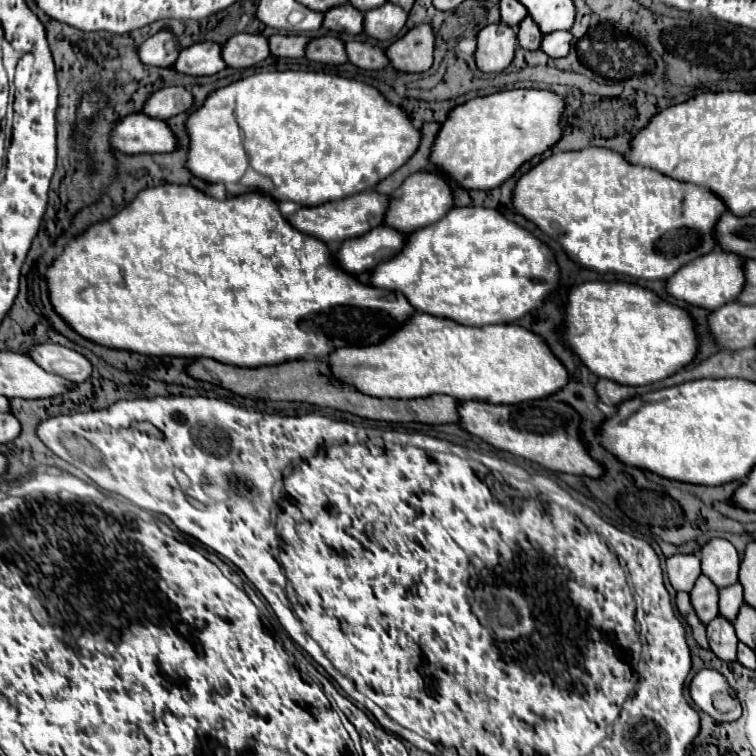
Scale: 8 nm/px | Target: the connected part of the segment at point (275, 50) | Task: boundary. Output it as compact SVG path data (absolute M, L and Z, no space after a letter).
M271 35L269 37L269 49L275 57L303 57L305 55L305 45L309 39L305 35Z

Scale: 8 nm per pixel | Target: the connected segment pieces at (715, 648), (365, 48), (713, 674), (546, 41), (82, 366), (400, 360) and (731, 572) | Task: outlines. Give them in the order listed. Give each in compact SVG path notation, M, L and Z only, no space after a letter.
M721 615L715 617L709 625L707 625L707 639L709 639L709 647L711 651L727 661L727 663L733 663L735 657L737 657L737 637L735 637L735 629L733 625L723 619Z
M351 41L351 43L345 43L345 51L349 57L349 63L365 71L379 71L389 65L387 55L379 47L369 45L369 43Z
M701 669L689 683L693 703L717 723L731 723L741 717L741 705L735 699L725 677L715 669Z
M553 31L553 33L543 35L541 49L549 57L565 57L569 53L569 47L571 47L571 33L569 31Z
M53 343L33 345L27 351L27 355L35 363L39 363L39 367L47 369L47 373L61 375L73 383L81 383L91 375L91 363L77 351L71 351L61 345L53 345Z
M427 313L411 315L411 323L403 323L395 335L375 347L343 347L327 357L321 367L323 375L347 383L365 395L383 399L417 399L429 395L449 395L457 401L487 401L499 405L515 405L531 399L553 395L567 383L567 369L555 359L543 339L519 325L485 325L485 327L463 327L449 319L435 319Z
M711 539L701 547L701 573L707 575L717 589L729 587L739 575L739 555L725 539Z

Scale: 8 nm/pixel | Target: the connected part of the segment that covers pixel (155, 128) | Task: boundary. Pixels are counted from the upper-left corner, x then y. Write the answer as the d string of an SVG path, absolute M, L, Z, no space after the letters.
M133 113L119 119L109 133L109 143L113 149L127 155L169 153L177 147L167 123L143 113Z

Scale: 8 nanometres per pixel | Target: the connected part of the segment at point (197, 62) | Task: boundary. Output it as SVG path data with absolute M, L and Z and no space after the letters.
M205 41L181 49L173 67L185 75L215 75L225 69L225 61L221 59L221 47L217 43Z

